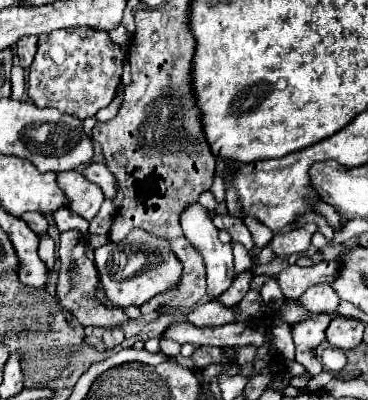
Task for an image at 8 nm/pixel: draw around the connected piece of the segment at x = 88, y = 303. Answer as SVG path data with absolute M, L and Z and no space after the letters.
M68 230L60 234L60 246L58 246L58 258L60 258L60 270L58 270L58 300L60 304L70 310L82 326L102 326L102 328L114 328L122 326L128 318L120 308L106 308L94 300L94 292L98 286L98 272L94 262L86 256L86 242L80 234L80 230Z

